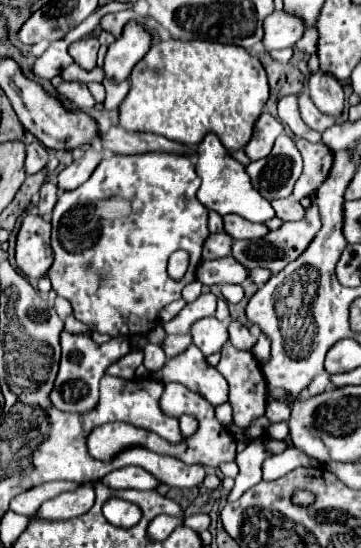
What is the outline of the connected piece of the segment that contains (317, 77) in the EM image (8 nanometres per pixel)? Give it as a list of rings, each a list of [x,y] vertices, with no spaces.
[[[321,70],[311,72],[309,90],[311,90],[311,98],[313,98],[315,106],[321,112],[333,114],[333,116],[339,116],[343,112],[345,96],[343,96],[343,86],[339,84],[337,78],[333,78]]]

